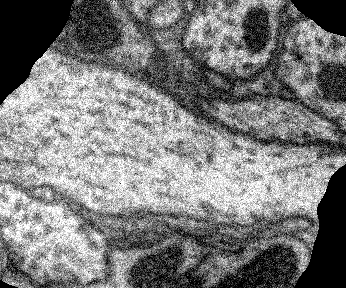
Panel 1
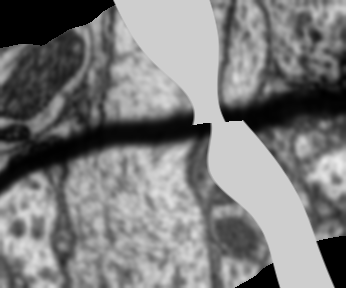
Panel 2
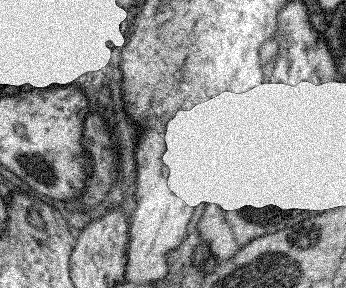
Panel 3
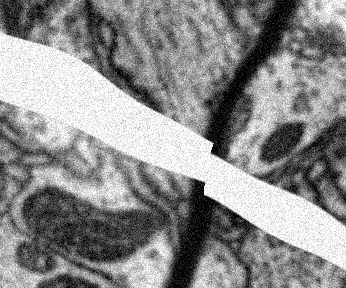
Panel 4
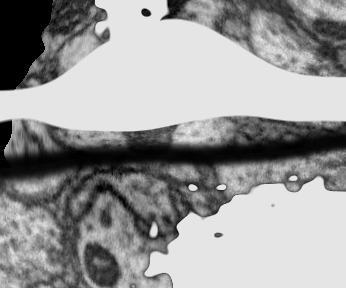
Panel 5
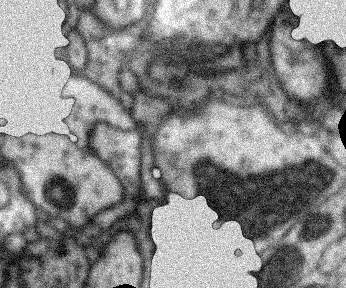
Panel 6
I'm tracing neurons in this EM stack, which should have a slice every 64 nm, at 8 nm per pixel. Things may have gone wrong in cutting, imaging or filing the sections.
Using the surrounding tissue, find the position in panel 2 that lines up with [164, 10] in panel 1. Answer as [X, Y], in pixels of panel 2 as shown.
[308, 143]

